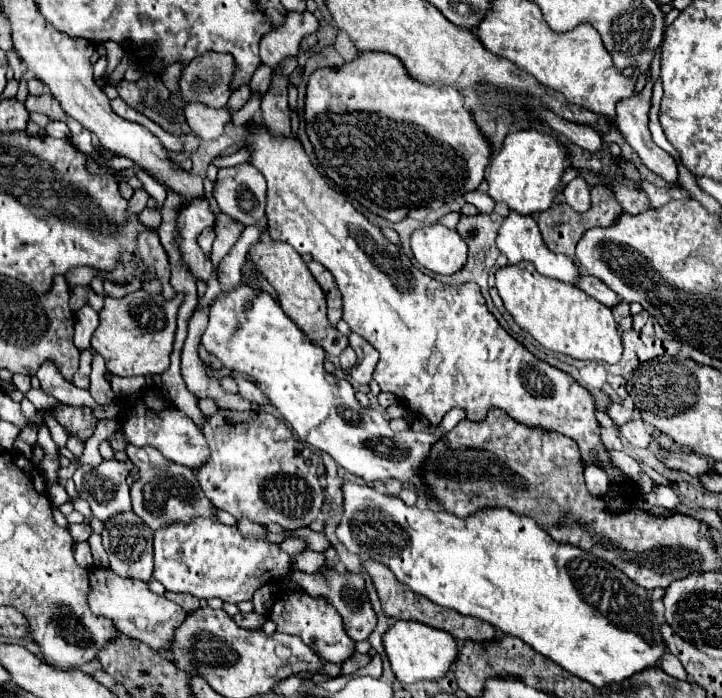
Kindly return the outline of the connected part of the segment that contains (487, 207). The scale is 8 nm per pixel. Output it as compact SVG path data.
M474 190L474 192L470 192L470 194L466 194L466 198L468 198L468 202L472 202L481 213L490 213L494 210L494 200L488 196L488 194L484 194L484 192L480 192L480 190Z

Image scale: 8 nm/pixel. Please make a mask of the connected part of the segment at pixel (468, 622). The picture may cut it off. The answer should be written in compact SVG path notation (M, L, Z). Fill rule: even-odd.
M366 560L366 562L362 562L362 566L364 566L366 574L372 578L372 584L376 586L376 592L378 592L378 598L380 598L380 604L382 604L382 612L388 618L422 622L426 626L450 632L456 640L476 640L476 642L482 642L482 640L492 640L496 636L496 632L494 632L494 628L490 624L484 624L482 620L472 618L472 616L464 616L464 614L460 614L456 610L440 608L438 604L432 604L432 600L424 600L424 596L416 596L414 592L408 592L408 588L404 588L404 584L400 584L396 580L396 576L392 576L392 572L388 568L384 568L384 564L376 564L372 560Z

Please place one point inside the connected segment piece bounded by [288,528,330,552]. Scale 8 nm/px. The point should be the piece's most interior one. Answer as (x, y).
(314, 540)

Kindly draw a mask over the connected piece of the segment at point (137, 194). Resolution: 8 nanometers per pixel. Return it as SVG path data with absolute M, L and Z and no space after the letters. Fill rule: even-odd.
M135 190L133 196L130 198L128 205L129 213L137 213L143 211L146 207L147 201L149 198L149 194L144 190Z

